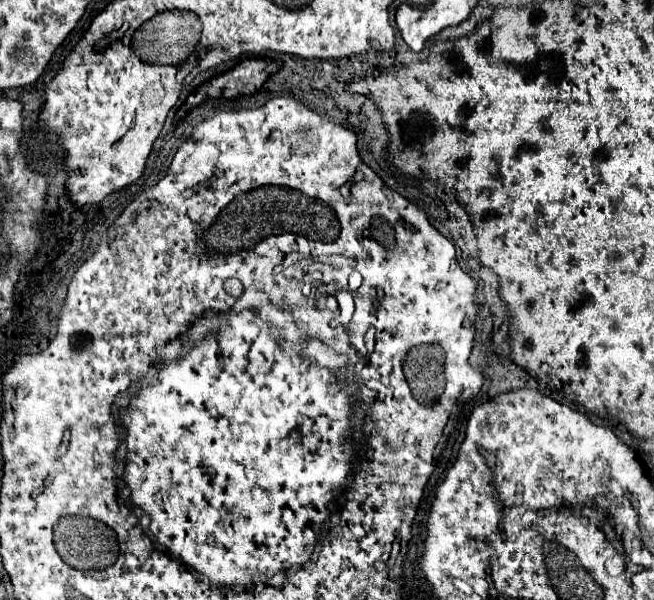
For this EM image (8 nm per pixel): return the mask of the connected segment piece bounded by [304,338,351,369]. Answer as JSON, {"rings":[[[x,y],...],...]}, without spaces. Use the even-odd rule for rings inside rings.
{"rings":[[[317,338],[311,339],[306,344],[304,354],[320,367],[337,369],[344,364],[351,365],[345,354],[337,354],[332,348],[329,348]]]}

